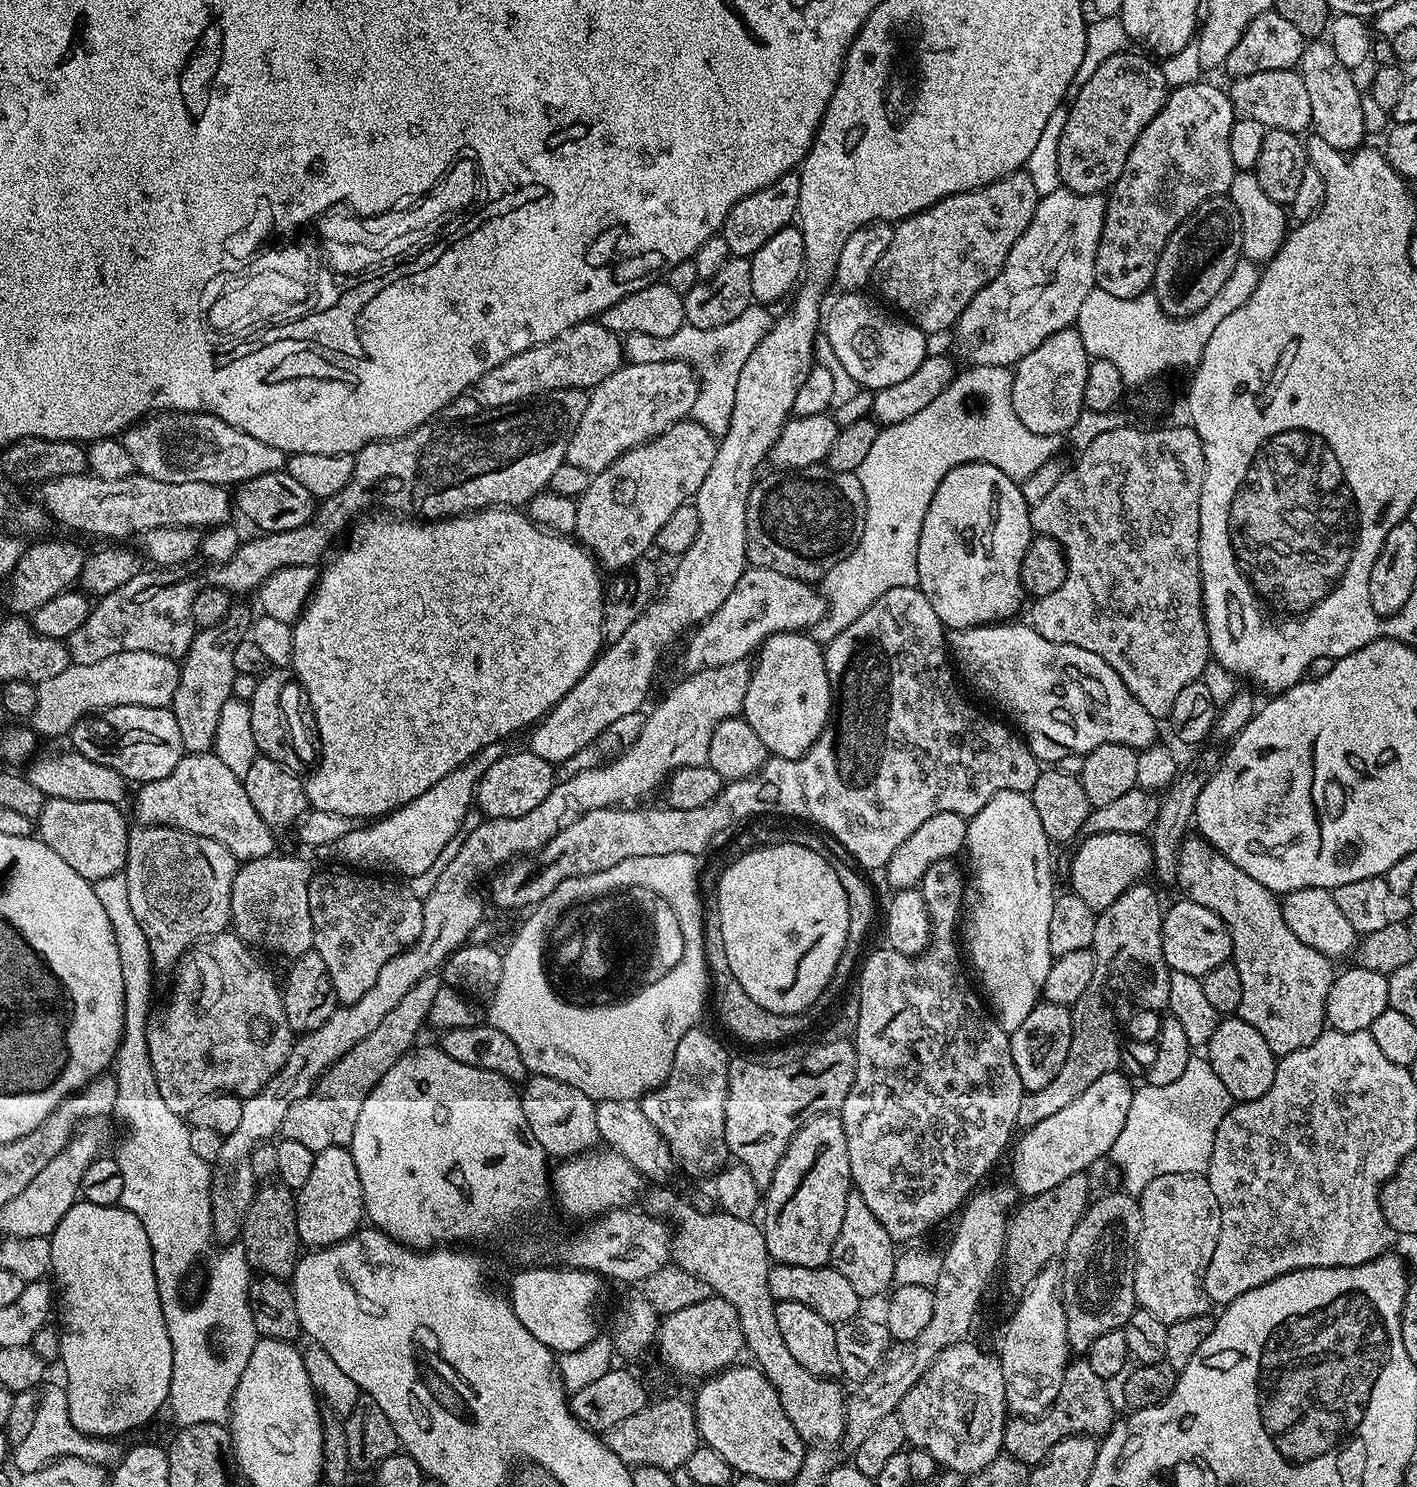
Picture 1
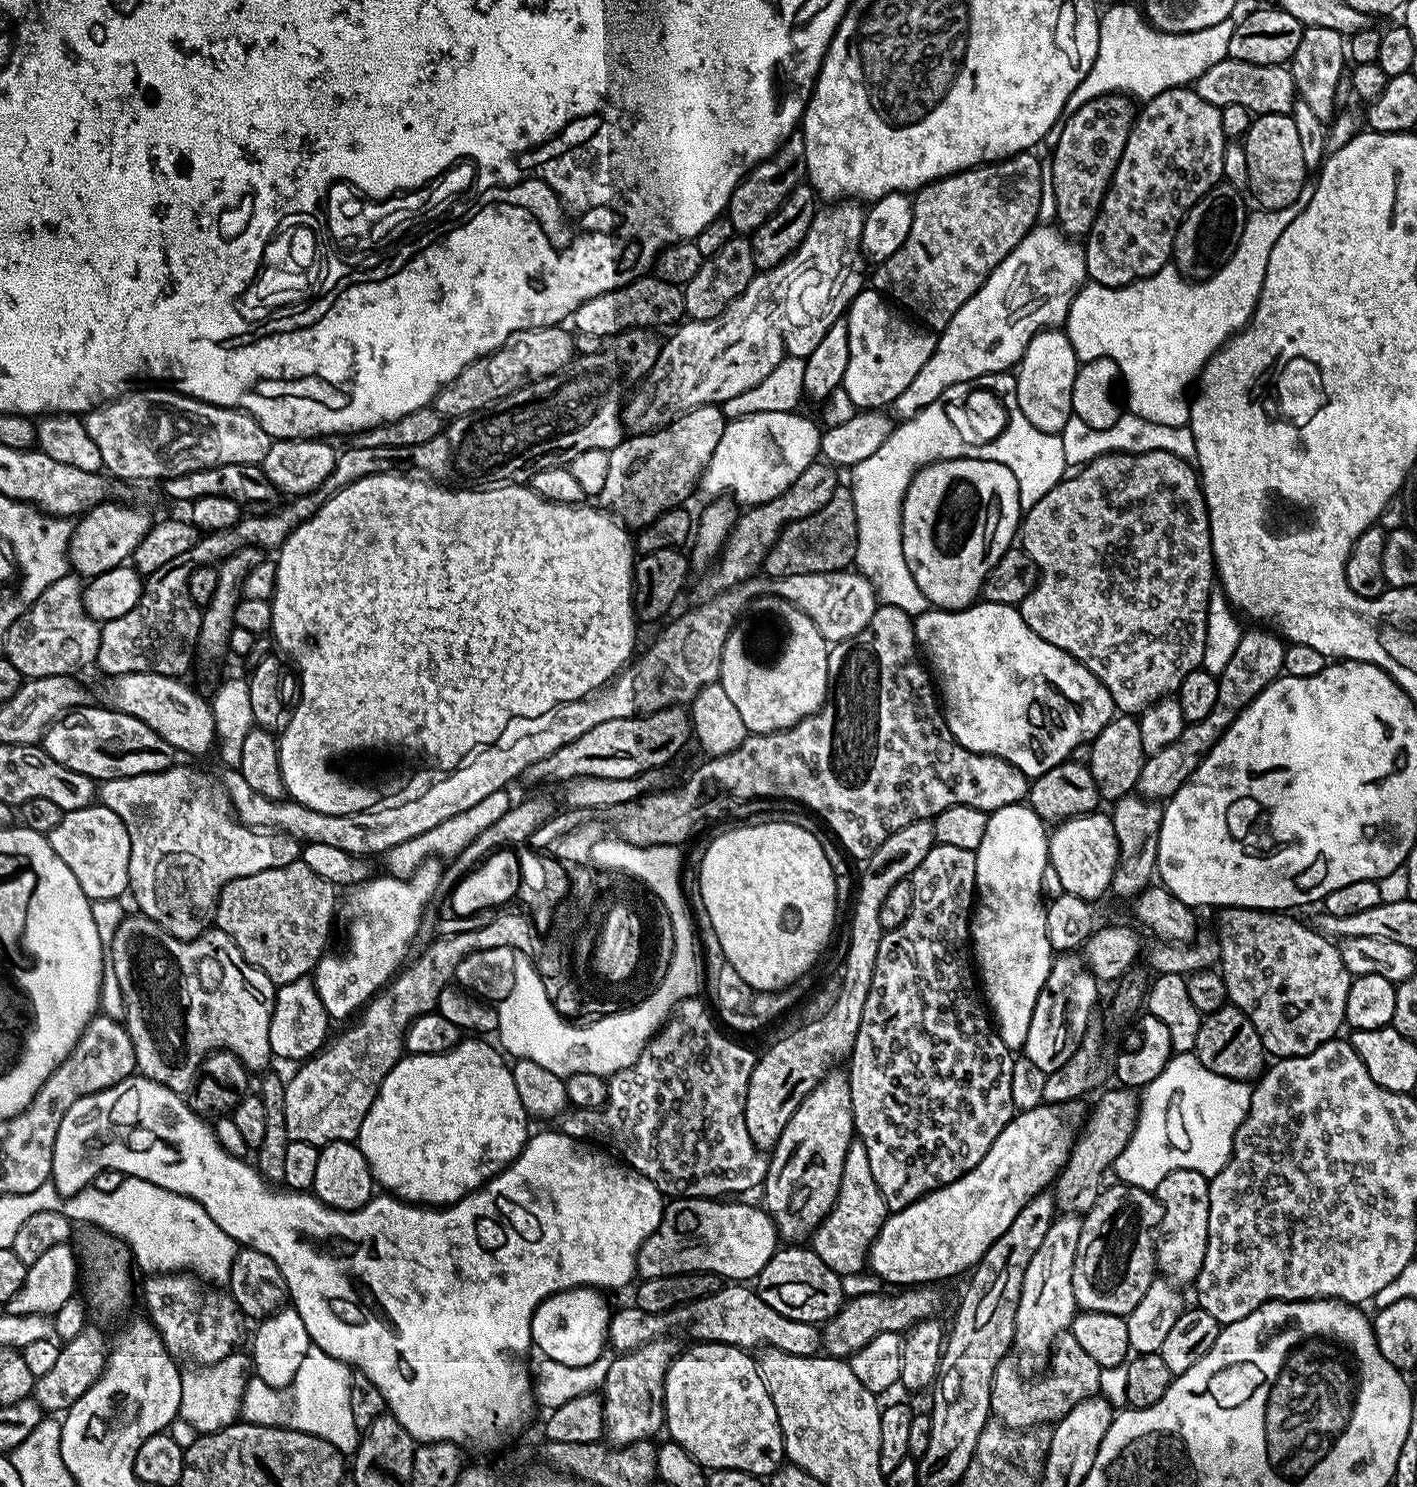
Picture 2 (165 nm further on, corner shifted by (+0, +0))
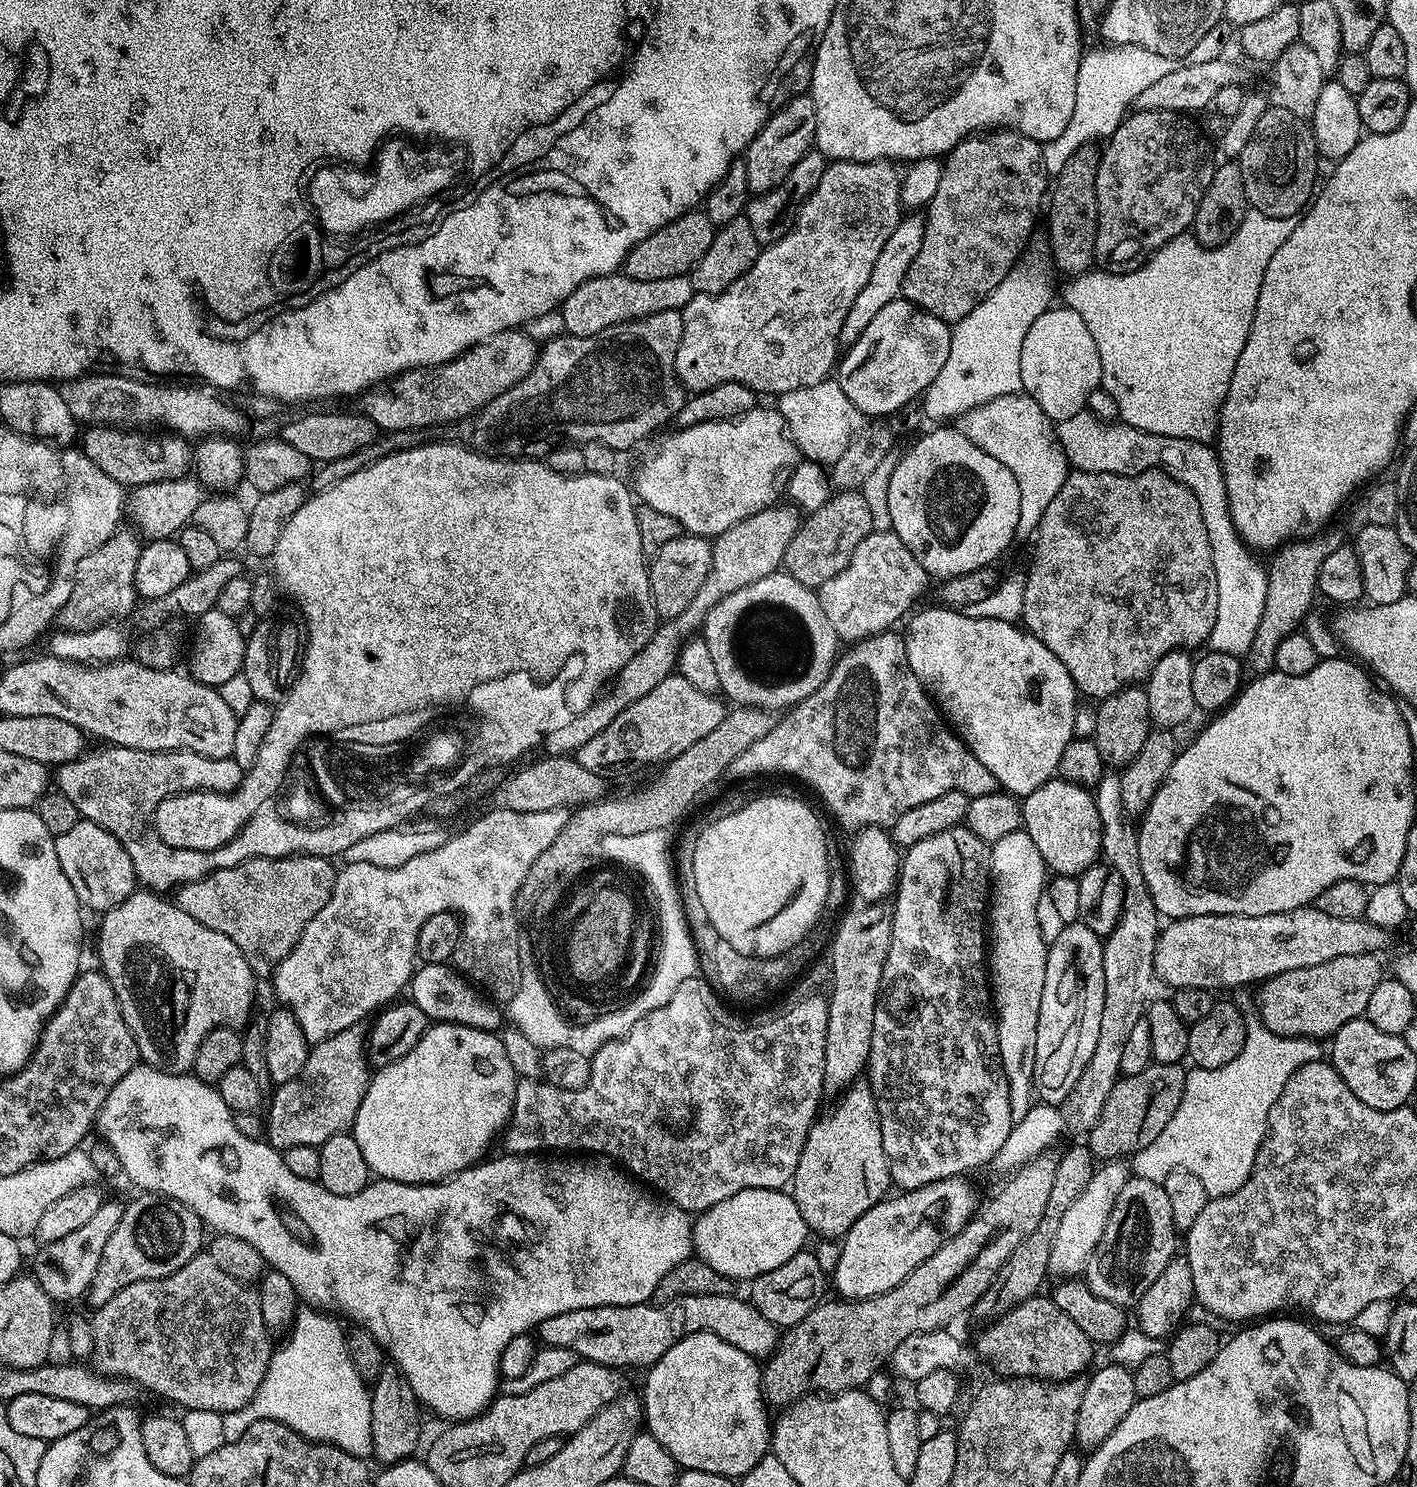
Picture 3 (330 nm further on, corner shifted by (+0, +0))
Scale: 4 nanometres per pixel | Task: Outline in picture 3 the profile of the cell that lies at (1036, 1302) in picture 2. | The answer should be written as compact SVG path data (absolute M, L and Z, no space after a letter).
M1124 1158L1101 1163L1093 1171L1090 1182L1086 1182L1086 1190L1066 1206L1066 1214L1062 1214L1062 1222L1058 1222L1058 1234L1054 1234L1048 1263L1053 1277L1076 1278L1087 1269L1090 1254L1094 1254L1098 1242L1102 1242L1102 1230L1106 1230L1106 1222L1110 1222L1110 1210L1114 1210L1114 1202L1129 1179L1130 1164Z

